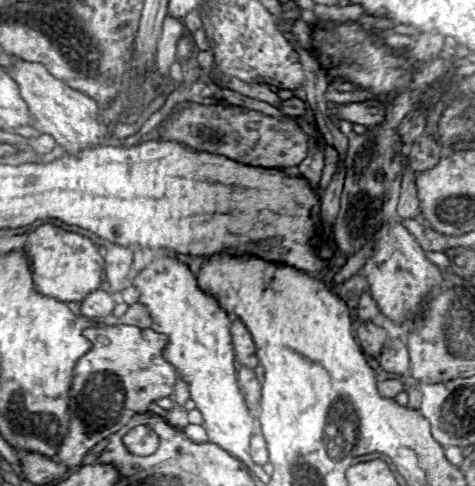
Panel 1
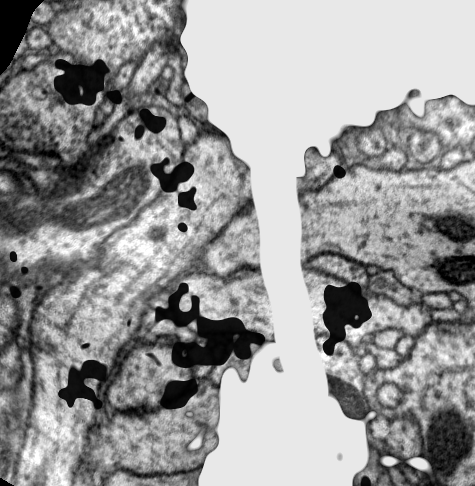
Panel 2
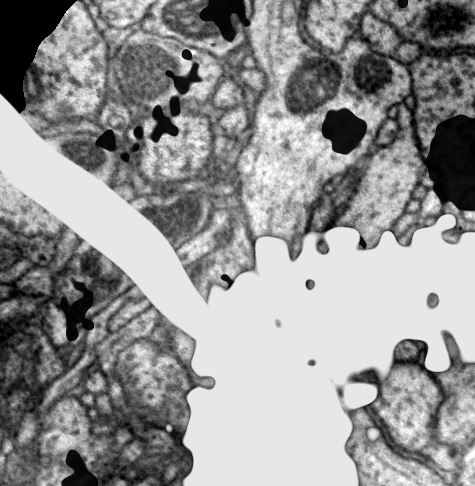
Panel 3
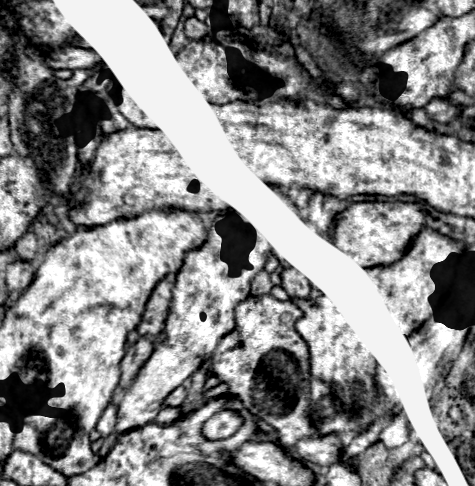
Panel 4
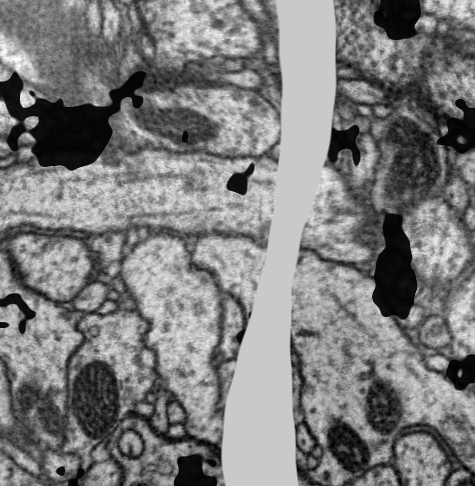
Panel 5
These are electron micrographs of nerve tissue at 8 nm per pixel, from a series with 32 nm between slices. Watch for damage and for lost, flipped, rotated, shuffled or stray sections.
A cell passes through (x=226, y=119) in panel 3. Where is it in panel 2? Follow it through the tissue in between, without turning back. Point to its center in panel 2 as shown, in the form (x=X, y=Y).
(x=396, y=158)

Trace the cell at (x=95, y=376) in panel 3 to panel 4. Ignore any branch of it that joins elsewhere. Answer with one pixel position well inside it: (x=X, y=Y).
(x=194, y=29)

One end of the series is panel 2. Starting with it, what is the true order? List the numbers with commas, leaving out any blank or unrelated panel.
2, 5, 4, 1, 3

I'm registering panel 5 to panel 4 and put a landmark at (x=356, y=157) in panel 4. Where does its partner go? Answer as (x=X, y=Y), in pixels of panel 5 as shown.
(x=87, y=196)

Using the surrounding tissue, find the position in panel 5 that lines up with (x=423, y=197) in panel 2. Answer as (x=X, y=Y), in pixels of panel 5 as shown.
(x=391, y=362)

